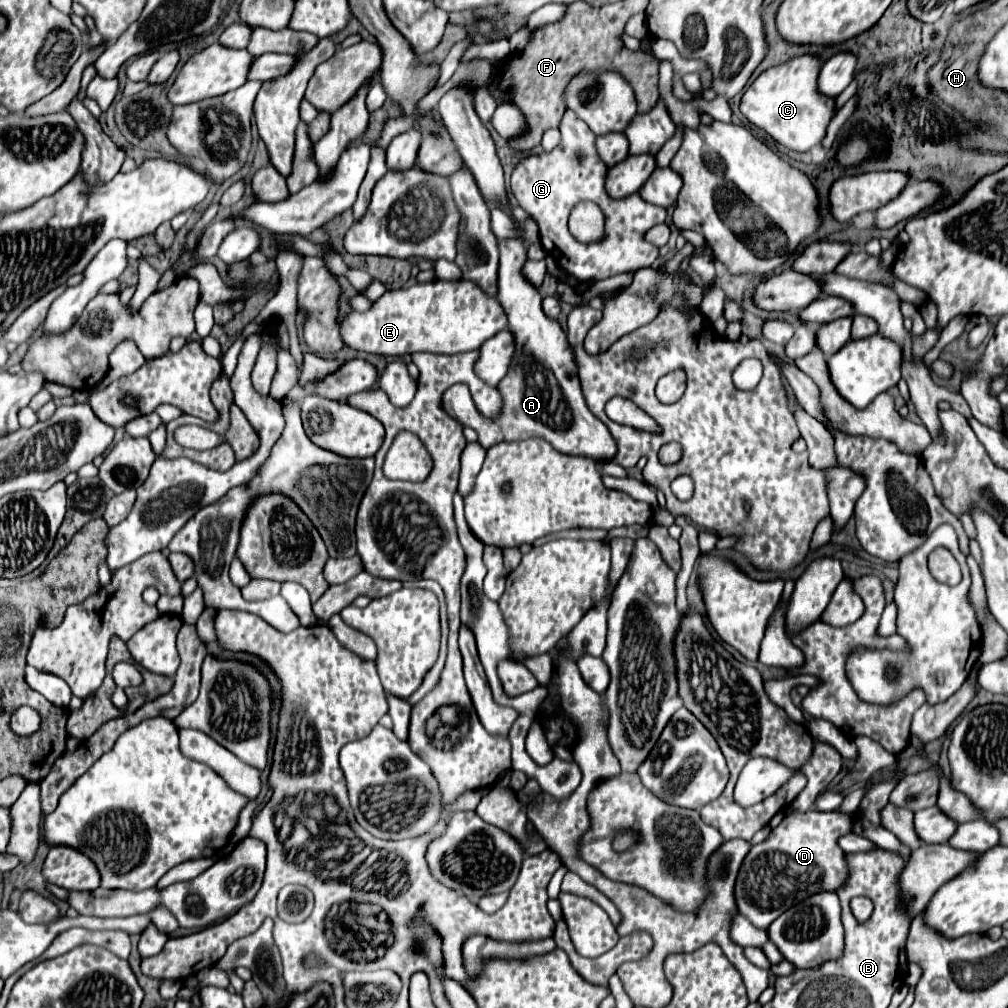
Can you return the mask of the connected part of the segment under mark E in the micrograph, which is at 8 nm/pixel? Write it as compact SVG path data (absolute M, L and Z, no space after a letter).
M434 279L418 283L410 289L386 291L366 313L354 311L342 321L342 339L348 347L382 353L382 355L410 355L416 351L428 353L466 353L502 331L508 317L498 299L484 293L474 281L442 281Z

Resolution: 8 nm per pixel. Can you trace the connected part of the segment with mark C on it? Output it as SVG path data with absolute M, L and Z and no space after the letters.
M806 53L762 71L742 95L742 115L792 151L810 151L814 145L820 145L826 137L828 123L836 115L836 99L824 97L818 91L818 73L822 65L822 57Z

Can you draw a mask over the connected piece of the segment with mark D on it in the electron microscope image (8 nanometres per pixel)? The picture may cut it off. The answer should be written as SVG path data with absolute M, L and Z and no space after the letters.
M790 811L782 823L770 831L766 841L754 845L746 855L734 889L738 911L756 927L766 929L780 913L804 901L808 895L812 897L824 891L836 893L836 889L842 889L850 871L838 837L852 831L854 819L854 813L842 811Z

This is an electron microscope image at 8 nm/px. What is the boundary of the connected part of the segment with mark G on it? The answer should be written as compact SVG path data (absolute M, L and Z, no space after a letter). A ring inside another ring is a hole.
M566 109L560 123L562 141L550 153L534 153L516 165L512 173L512 195L518 205L536 219L540 227L540 243L548 251L548 255L558 263L558 267L576 277L578 281L588 281L592 277L606 279L616 273L650 267L658 257L658 247L646 241L646 231L658 223L664 223L666 209L650 205L640 197L640 193L632 193L624 199L610 199L604 189L608 167L598 157L596 151L596 135L594 131L576 117L574 111ZM578 201L596 203L604 217L604 235L594 243L580 243L568 229L568 215Z

